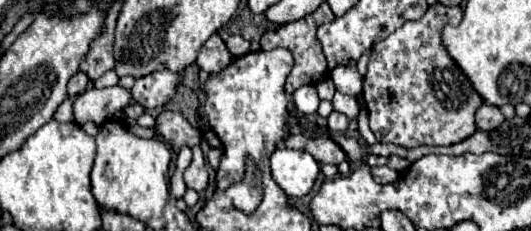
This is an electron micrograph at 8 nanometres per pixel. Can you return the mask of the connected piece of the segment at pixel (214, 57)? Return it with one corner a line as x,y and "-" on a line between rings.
213,34
213,36
203,44
203,48
199,50
199,56
197,56
197,60
195,60
195,64
197,64
201,70
209,72
209,74
217,74
217,72
225,70
231,62
233,62
233,56
231,56
231,52
227,50
225,42
223,42
217,34

